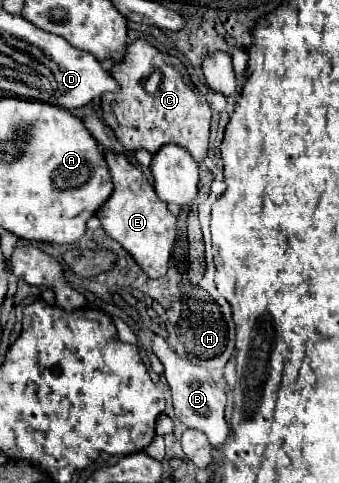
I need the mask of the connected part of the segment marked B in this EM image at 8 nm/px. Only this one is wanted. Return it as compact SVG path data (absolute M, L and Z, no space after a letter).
M161 336L153 338L153 352L155 352L155 356L161 360L161 364L165 368L163 376L167 378L167 384L169 384L171 394L173 394L175 416L187 428L201 430L209 438L213 448L221 448L223 442L229 436L229 426L225 424L225 416L223 416L223 410L225 410L225 392L219 390L219 386L211 378L211 374L203 366L193 364L191 360L181 358L177 352L173 352L169 348L169 344L165 342L165 338L161 338Z

